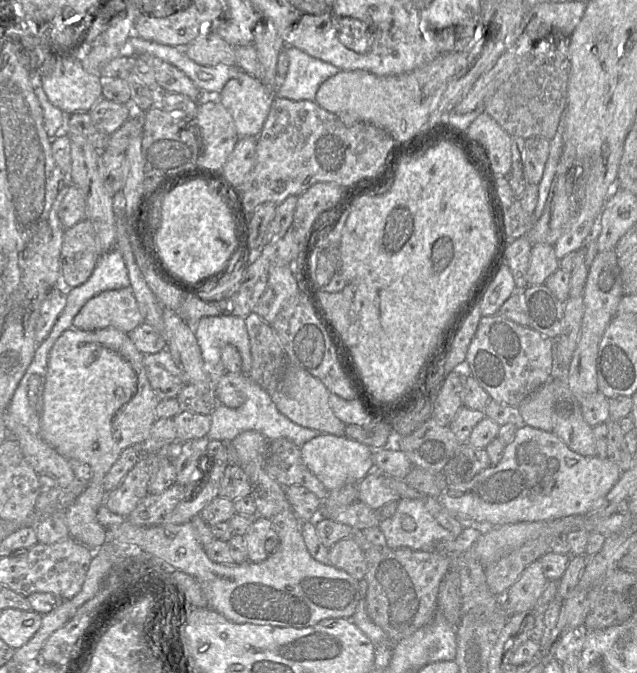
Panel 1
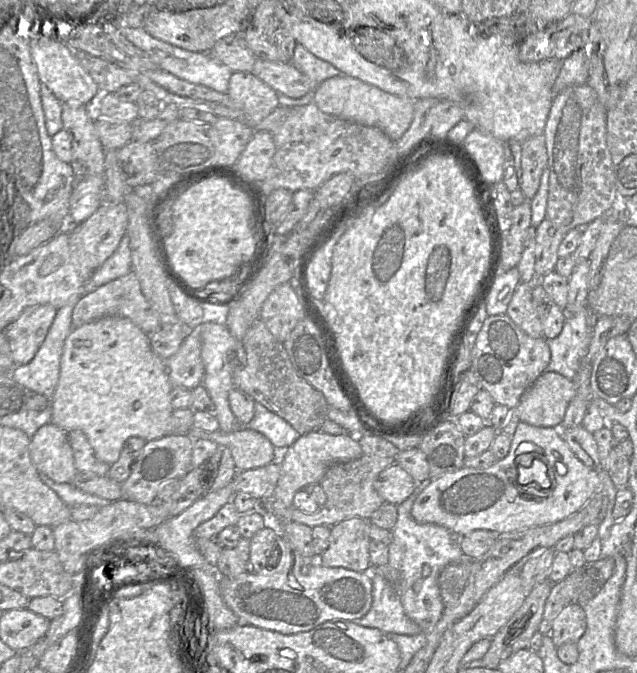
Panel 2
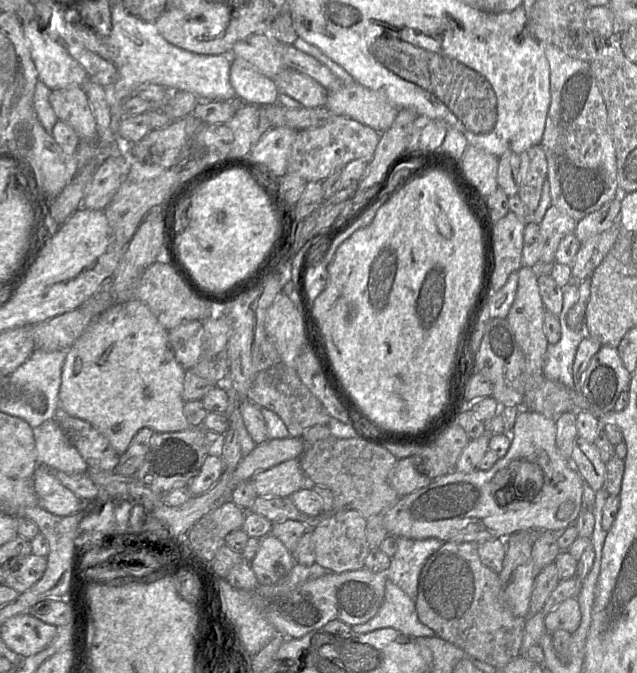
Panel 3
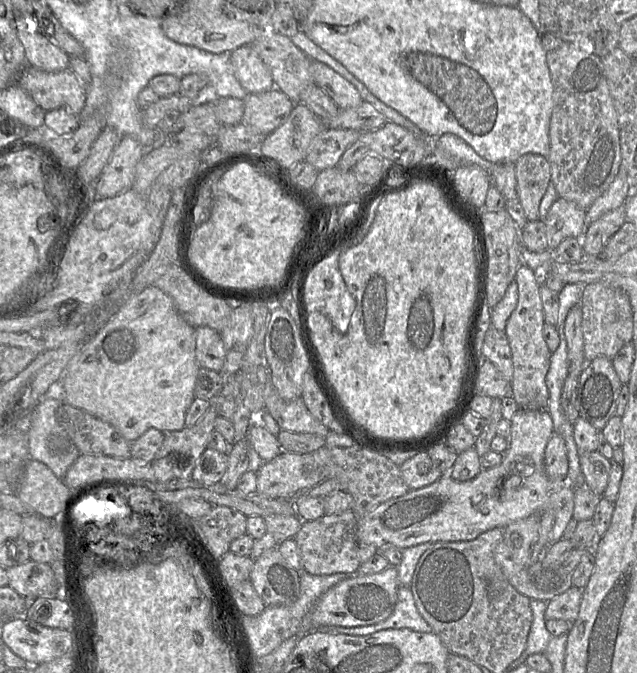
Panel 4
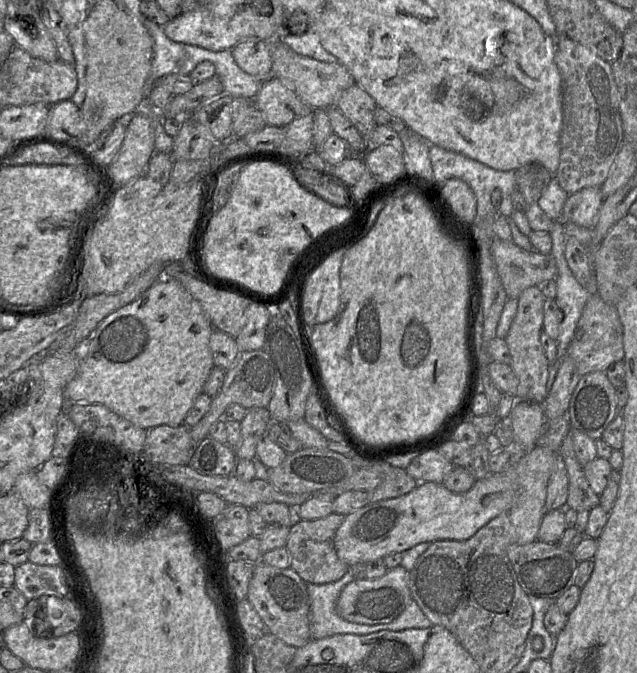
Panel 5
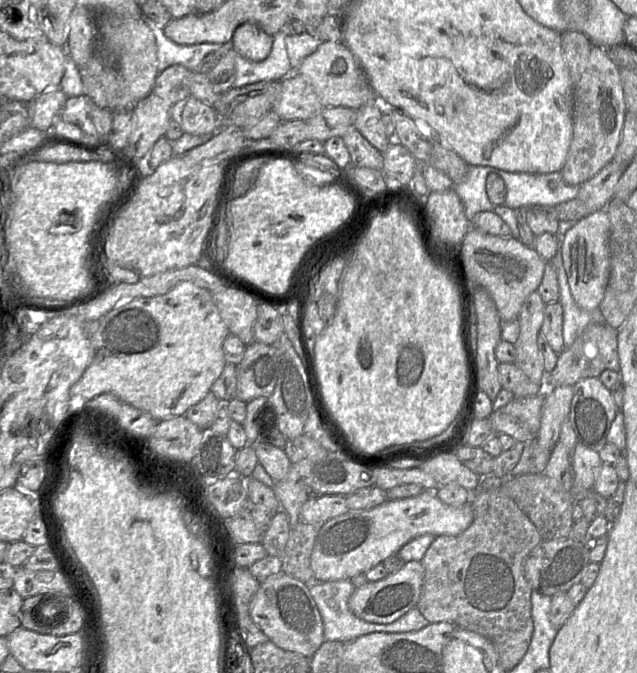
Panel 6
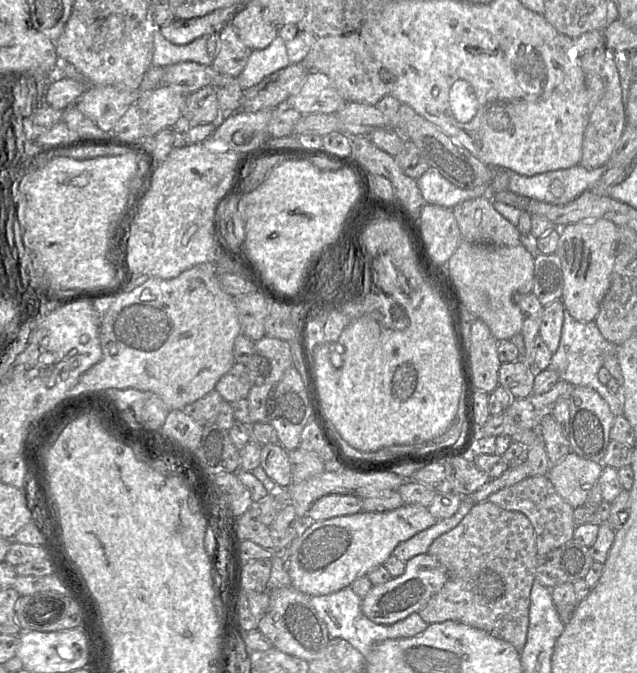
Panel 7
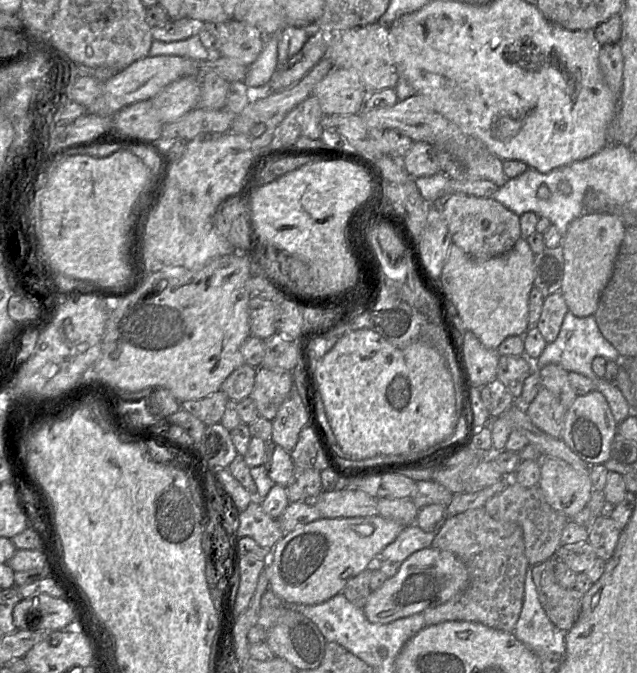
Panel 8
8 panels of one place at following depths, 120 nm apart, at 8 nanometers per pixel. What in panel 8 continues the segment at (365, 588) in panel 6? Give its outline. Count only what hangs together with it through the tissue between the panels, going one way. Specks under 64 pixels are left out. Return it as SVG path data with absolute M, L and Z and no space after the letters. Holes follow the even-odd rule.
M432 547L425 548L410 555L393 577L371 592L362 610L369 622L387 624L413 614L422 614L426 609L449 601L467 587L468 581L468 571L456 555Z

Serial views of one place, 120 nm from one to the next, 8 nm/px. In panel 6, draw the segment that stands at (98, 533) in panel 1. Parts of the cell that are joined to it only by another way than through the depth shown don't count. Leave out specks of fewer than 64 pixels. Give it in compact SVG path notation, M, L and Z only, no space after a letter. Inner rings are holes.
M188 281L178 283L164 294L135 298L95 322L84 322L84 331L92 346L92 361L70 388L72 407L85 405L102 393L109 393L149 413L157 421L182 416L206 397L227 364L223 342L230 332L220 316L213 295Z

